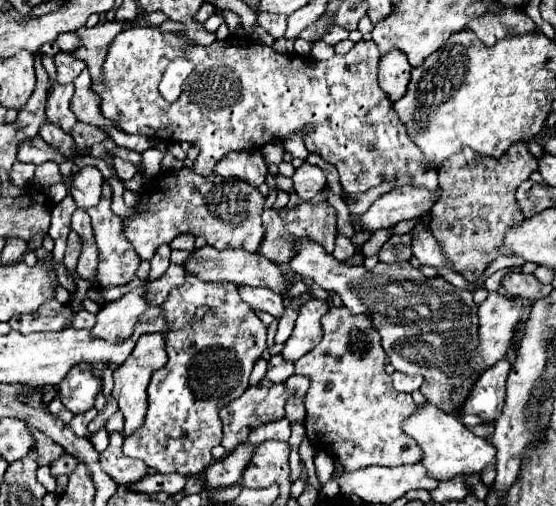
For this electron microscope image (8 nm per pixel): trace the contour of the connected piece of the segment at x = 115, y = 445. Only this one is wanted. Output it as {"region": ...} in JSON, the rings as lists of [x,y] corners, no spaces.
{"region":[[[111,433],[109,435],[109,447],[99,453],[99,463],[101,469],[119,485],[129,485],[131,481],[139,481],[141,477],[147,475],[149,467],[143,461],[131,459],[121,451],[123,437],[121,433]]]}

